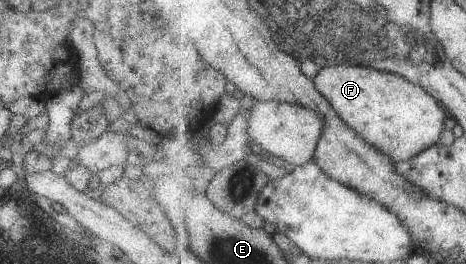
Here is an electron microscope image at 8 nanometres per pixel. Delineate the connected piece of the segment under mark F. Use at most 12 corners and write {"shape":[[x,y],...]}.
{"shape":[[321,65],[316,90],[367,143],[404,162],[447,111],[391,72]]}

